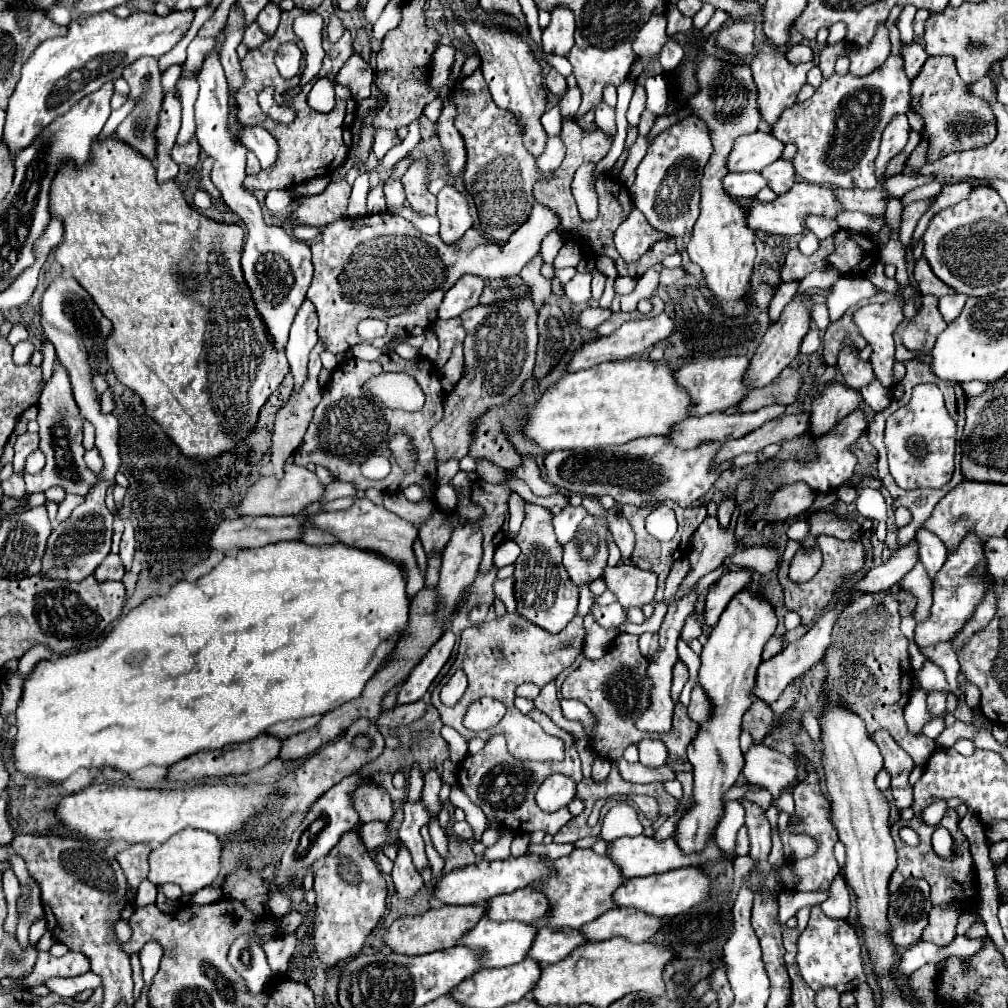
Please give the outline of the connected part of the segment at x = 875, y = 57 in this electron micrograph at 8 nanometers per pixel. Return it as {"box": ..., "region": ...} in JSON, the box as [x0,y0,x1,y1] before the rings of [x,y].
{"box":[849,22,891,76],"region":[[[883,22],[879,30],[875,32],[875,38],[871,38],[871,46],[855,46],[849,52],[851,58],[851,74],[865,76],[871,74],[871,70],[879,68],[883,60],[887,60],[891,52],[891,40],[889,40],[889,28]]]}

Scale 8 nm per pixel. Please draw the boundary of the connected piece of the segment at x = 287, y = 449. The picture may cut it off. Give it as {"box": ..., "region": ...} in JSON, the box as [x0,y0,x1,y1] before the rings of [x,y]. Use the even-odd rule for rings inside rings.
{"box":[271,342,325,478],"region":[[[321,342],[313,348],[311,352],[311,358],[309,358],[309,366],[307,366],[307,382],[303,382],[303,386],[299,388],[299,394],[291,392],[289,400],[285,404],[281,404],[281,408],[277,410],[275,414],[275,428],[273,428],[273,444],[271,444],[271,464],[273,464],[273,476],[275,478],[283,478],[283,466],[285,466],[285,460],[297,450],[297,446],[303,442],[303,436],[305,436],[305,430],[313,418],[313,410],[317,406],[317,402],[321,400],[321,388],[319,388],[319,382],[317,382],[317,374],[321,370],[321,358],[319,354],[323,352],[325,348],[321,346]]]}

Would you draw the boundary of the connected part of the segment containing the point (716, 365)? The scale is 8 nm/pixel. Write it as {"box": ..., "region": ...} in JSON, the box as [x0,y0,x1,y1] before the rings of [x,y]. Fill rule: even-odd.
{"box":[675,356,749,416],"region":[[[727,356],[727,358],[709,358],[709,360],[697,360],[691,362],[679,370],[675,370],[675,382],[683,386],[693,402],[689,416],[703,416],[711,412],[725,412],[727,408],[739,404],[749,388],[743,384],[745,370],[749,366],[749,360],[745,356]]]}

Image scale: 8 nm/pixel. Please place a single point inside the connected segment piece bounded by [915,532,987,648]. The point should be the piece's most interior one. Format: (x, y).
(956, 594)

